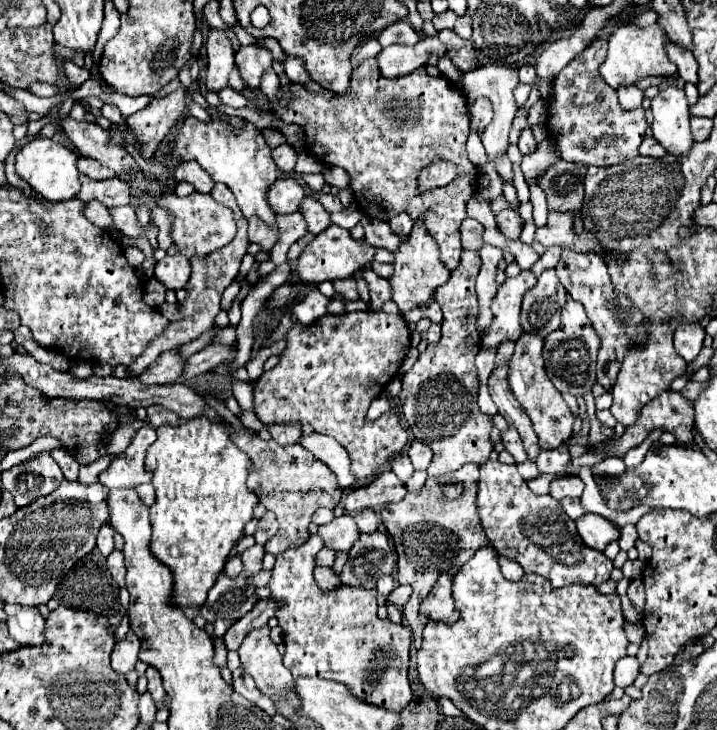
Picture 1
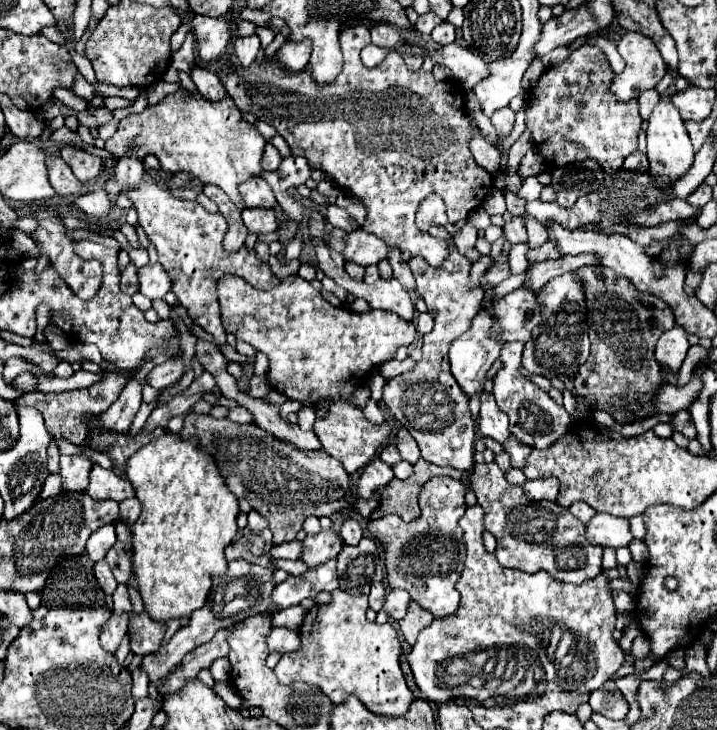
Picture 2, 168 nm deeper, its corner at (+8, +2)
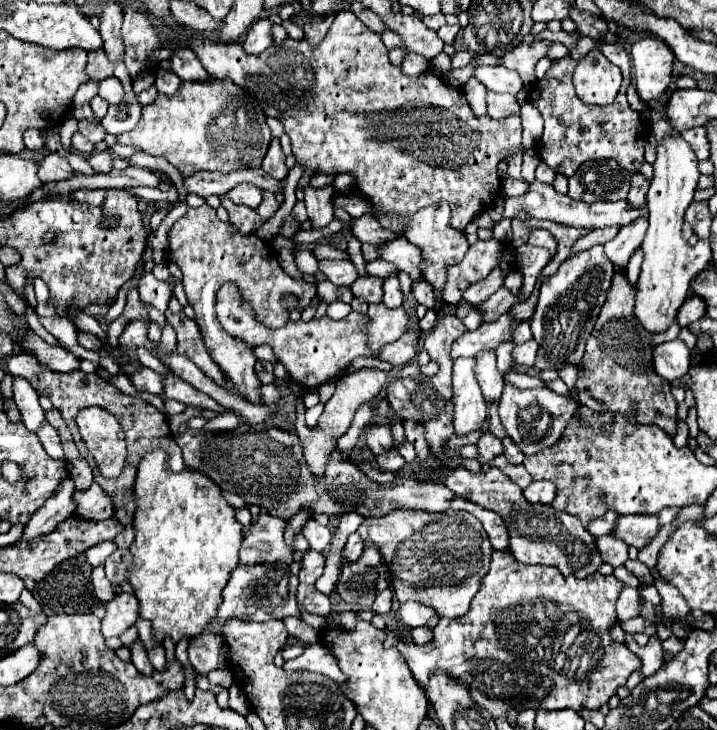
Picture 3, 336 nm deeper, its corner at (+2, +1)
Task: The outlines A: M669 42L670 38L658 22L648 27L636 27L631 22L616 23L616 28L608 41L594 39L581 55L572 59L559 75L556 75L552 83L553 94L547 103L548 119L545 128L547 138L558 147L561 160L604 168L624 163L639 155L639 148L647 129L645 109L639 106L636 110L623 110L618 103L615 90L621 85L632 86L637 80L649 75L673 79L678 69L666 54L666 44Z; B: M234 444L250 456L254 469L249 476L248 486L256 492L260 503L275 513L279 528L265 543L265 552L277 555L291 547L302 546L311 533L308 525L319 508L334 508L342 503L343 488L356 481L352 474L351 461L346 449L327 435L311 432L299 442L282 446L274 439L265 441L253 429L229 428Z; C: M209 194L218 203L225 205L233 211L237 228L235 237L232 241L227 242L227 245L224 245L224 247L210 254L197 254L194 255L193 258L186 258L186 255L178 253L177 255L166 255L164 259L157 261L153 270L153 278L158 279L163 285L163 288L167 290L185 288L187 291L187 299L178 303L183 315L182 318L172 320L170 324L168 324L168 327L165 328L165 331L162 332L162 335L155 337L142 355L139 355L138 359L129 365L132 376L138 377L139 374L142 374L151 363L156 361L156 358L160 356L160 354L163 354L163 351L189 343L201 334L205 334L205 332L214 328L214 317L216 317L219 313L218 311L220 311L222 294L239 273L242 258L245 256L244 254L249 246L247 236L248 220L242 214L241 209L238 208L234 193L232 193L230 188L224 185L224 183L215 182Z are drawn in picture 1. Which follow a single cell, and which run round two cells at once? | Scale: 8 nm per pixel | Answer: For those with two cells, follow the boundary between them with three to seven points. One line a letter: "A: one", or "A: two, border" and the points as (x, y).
A: two, border (607, 41), (605, 58), (600, 64), (598, 72), (603, 80), (615, 89)
B: two, border (298, 444), (306, 448), (317, 458), (333, 474), (336, 482), (342, 488)
C: two, border (190, 258), (189, 279), (185, 287)

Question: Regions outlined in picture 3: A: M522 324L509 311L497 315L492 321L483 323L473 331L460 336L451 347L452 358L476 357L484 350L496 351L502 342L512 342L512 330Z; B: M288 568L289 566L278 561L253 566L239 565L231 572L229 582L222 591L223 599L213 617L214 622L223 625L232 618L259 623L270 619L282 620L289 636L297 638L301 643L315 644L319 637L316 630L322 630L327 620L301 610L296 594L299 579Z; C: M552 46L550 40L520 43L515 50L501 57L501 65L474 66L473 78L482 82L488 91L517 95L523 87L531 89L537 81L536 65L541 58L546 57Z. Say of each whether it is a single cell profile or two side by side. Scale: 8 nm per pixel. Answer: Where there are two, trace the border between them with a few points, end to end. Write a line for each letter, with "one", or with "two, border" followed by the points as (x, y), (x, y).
A: one
B: two, border (281, 619), (287, 615), (293, 615), (305, 621), (315, 630)
C: two, border (501, 65), (513, 69), (519, 75), (523, 86)

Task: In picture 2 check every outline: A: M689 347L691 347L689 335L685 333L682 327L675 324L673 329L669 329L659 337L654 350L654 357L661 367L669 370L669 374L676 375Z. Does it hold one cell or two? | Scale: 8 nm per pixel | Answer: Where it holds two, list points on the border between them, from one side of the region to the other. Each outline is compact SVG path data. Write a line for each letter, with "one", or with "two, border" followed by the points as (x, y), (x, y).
A: one

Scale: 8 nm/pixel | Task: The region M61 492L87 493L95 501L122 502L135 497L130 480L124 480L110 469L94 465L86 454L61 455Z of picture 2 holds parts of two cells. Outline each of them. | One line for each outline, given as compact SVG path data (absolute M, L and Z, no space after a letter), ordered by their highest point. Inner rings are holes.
M86 454L61 455L59 473L62 479L61 492L84 493L89 482L92 464Z
M92 464L90 469L85 493L95 501L122 502L135 497L135 489L130 480L124 480L110 469L104 469L96 464Z

